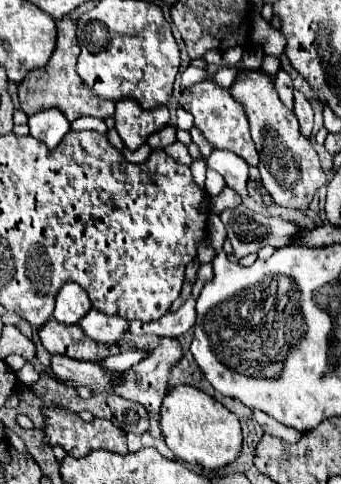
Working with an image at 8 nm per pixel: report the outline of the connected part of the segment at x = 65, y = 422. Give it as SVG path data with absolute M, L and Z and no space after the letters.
M44 409L46 413L46 421L48 421L48 429L46 429L46 441L52 445L62 445L66 449L68 455L74 457L84 457L88 455L88 451L96 449L105 449L115 451L122 455L129 453L127 439L120 429L116 429L116 425L112 421L106 419L92 419L90 423L82 421L76 413L70 413L66 409Z

